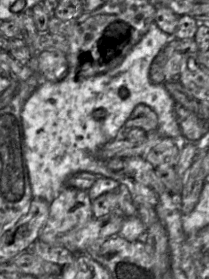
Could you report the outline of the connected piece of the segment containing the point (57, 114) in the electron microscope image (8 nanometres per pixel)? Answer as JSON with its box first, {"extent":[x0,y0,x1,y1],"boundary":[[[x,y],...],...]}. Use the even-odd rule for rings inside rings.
{"extent":[21,22,185,203],"boundary":[[[153,22],[122,63],[113,70],[86,79],[80,79],[75,71],[69,70],[59,82],[42,81],[38,85],[21,110],[23,155],[34,199],[50,203],[63,191],[67,178],[77,172],[90,172],[98,176],[87,190],[91,201],[124,183],[123,172],[110,170],[106,161],[96,157],[96,152],[119,137],[139,104],[149,106],[157,114],[157,131],[161,135],[185,142],[175,112],[176,101],[164,84],[154,84],[149,78],[151,64],[171,37]],[[97,110],[105,111],[102,121],[95,118]]]}

